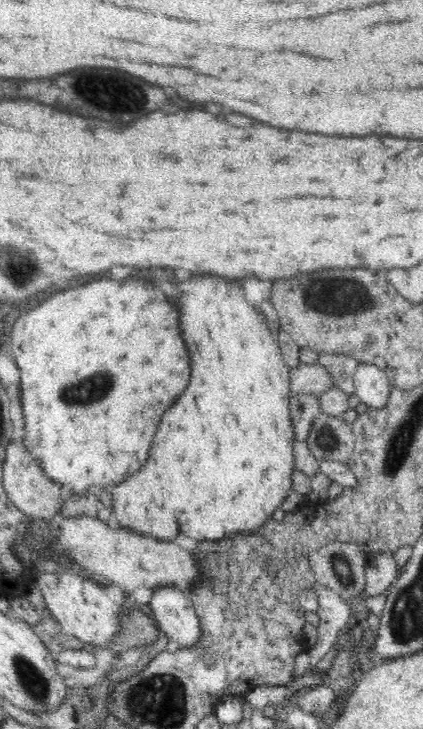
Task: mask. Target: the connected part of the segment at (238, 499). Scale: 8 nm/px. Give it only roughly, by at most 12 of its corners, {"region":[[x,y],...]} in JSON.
{"region":[[178,284],[190,384],[112,486],[121,528],[258,535],[290,368],[242,284]]}

